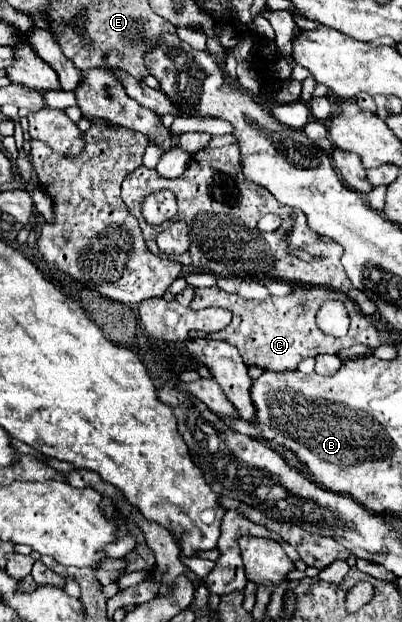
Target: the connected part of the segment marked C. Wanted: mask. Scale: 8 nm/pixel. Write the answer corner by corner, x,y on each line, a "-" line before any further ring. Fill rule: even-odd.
209,287
209,289
195,289
195,297
189,305
193,311
205,309
205,307
223,307
233,313
233,321
217,333
191,333
191,339
197,337
211,337
225,341
233,347
237,347
239,355
243,357
245,365
257,365
267,371
283,371
283,369
297,369
299,361
305,357
317,357
321,353
337,353
343,347
351,347
357,343
367,345
369,349
375,349
381,345
377,329
371,325
367,317
361,315
359,307
343,293
325,289
325,287
293,287
293,293
287,297
269,297
265,301
245,301
239,295
231,295
221,291
219,287
-
329,299
341,299
343,303
349,303
349,319
351,327
349,333
341,339
331,337
323,333
317,323
315,315
321,309
321,305

